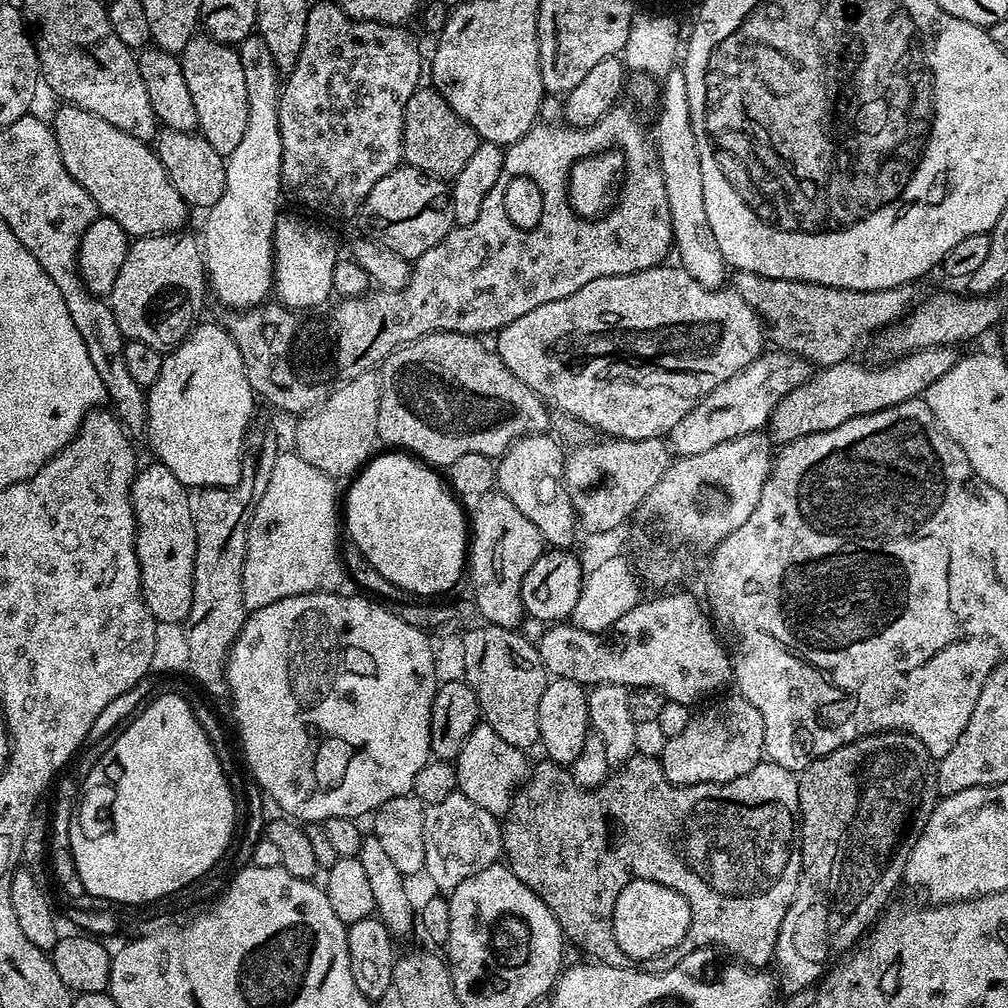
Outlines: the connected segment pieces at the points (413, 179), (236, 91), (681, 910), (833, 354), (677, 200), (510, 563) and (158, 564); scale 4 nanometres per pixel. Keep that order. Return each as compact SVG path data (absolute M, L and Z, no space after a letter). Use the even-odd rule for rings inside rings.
M401 166L366 194L364 205L358 213L358 221L363 231L373 240L390 246L394 254L402 254L410 262L415 262L426 250L430 250L446 234L452 231L452 198L450 188L443 180L428 176L422 170Z
M197 34L179 53L182 74L198 114L196 123L199 135L220 154L227 158L234 154L242 134L246 134L248 103L246 102L246 77L242 74L239 51L231 44L223 44L207 34Z
M636 879L629 882L619 892L615 912L612 915L615 942L623 957L643 962L660 953L679 947L688 933L690 906L684 896L672 887L662 886L648 879Z
M737 271L735 276L736 292L746 298L748 305L764 321L767 339L771 343L773 340L777 349L793 352L807 360L809 365L820 368L845 363L867 332L876 334L889 327L913 303L911 283L899 288L855 292L805 280L766 278L753 272Z
M675 66L670 69L668 76L662 80L662 91L658 96L659 104L660 113L656 116L654 147L662 170L662 182L666 182L666 202L670 202L674 248L677 253L680 251L679 267L684 268L690 274L690 278L702 282L704 288L725 287L726 265L722 258L722 250L718 250L714 230L710 230L710 221L706 219L706 202L702 198L702 162L698 162L698 144L694 142L694 126L690 122L690 98L686 98L686 78L683 67Z
M499 490L486 493L475 501L473 512L470 512L470 576L472 572L471 599L476 605L476 611L487 623L497 624L513 630L521 627L525 619L524 603L522 602L522 578L526 578L526 570L538 562L540 555L545 552L546 545L540 537L538 526L510 502Z
M151 462L132 479L132 509L136 515L136 553L142 578L144 601L161 625L183 625L194 598L196 517L194 504L185 488L166 465Z

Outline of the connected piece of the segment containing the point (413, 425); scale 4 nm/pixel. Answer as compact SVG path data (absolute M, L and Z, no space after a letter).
M427 332L391 352L378 368L377 437L393 449L403 450L429 466L447 466L462 458L462 454L486 454L499 458L514 441L533 436L535 432L547 433L550 428L549 405L480 340L483 339L465 336L463 332Z

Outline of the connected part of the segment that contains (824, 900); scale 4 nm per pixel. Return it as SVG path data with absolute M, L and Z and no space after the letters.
M876 732L820 756L799 773L800 881L786 918L782 918L774 957L778 988L784 996L808 992L829 965L843 957L885 911L884 903L896 883L903 881L907 859L938 801L936 765L918 738L905 732Z

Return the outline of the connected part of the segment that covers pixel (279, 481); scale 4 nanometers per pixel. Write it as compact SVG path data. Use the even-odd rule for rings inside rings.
M295 451L280 452L274 462L274 470L270 470L270 482L266 482L266 494L257 502L252 518L248 521L248 545L246 546L246 562L242 570L242 598L244 607L248 610L255 610L262 606L270 606L270 602L278 602L282 598L290 598L298 594L310 594L311 592L335 592L341 586L340 583L346 580L346 569L342 559L342 516L338 511L338 500L336 504L336 484L333 477L326 475L318 466L310 466L306 458L297 456Z

